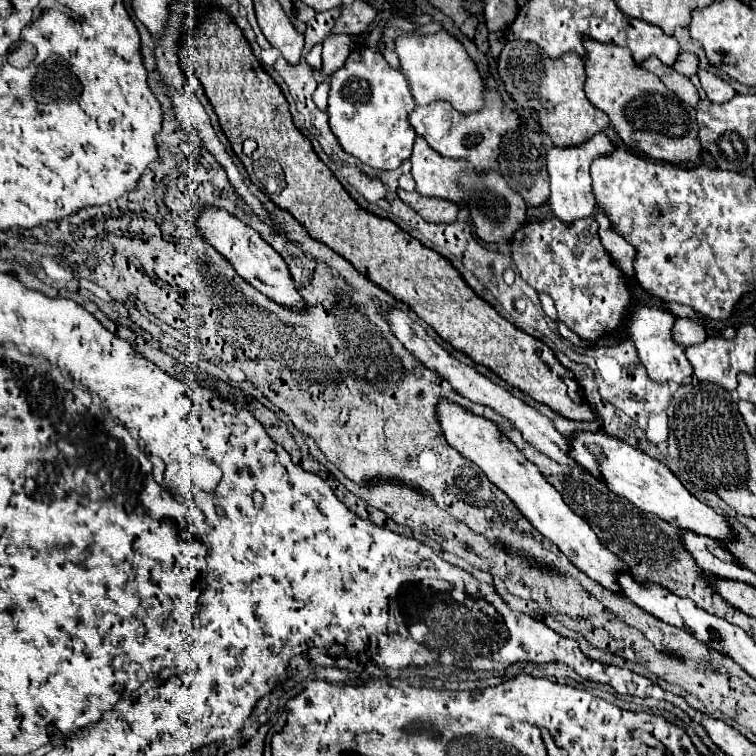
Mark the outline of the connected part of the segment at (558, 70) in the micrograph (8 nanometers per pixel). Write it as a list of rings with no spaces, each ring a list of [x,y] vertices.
[[[508,41],[496,61],[496,69],[506,93],[518,107],[534,111],[542,133],[546,133],[556,147],[580,145],[610,125],[610,119],[586,99],[584,61],[576,53],[564,53],[556,61],[542,61],[536,43]]]

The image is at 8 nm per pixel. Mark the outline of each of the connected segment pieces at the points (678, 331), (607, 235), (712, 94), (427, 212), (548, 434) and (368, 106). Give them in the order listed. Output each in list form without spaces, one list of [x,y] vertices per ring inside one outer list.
[[[676,317],[674,321],[674,327],[672,327],[672,339],[676,339],[676,343],[686,349],[694,343],[702,343],[706,341],[706,331],[700,323],[692,321],[692,319],[682,319],[682,317]]]
[[[596,211],[596,221],[600,225],[598,229],[598,235],[602,239],[602,245],[606,247],[606,251],[610,253],[614,265],[618,269],[622,269],[626,275],[634,275],[634,267],[632,267],[632,261],[634,261],[634,249],[614,231],[614,227],[610,225],[608,217],[602,215],[600,211]]]
[[[698,71],[698,75],[700,75],[702,89],[706,91],[706,97],[712,103],[726,103],[736,95],[736,91],[730,87],[730,83],[724,81],[722,77],[718,77],[710,71]]]
[[[398,189],[398,197],[410,205],[424,221],[428,223],[452,223],[456,221],[456,213],[458,213],[458,205],[452,201],[444,201],[444,199],[432,199],[432,197],[422,197],[416,191],[406,193],[402,189]]]
[[[390,307],[388,313],[386,313],[384,317],[386,317],[386,321],[388,321],[392,333],[396,335],[396,339],[398,339],[424,367],[432,369],[432,371],[438,373],[444,381],[448,381],[448,383],[452,385],[452,389],[456,389],[462,397],[466,397],[466,399],[470,399],[470,401],[474,401],[474,403],[486,405],[486,407],[494,409],[496,413],[500,413],[502,417],[506,417],[508,421],[512,421],[512,423],[522,431],[522,437],[524,437],[530,445],[534,445],[540,453],[552,457],[554,461],[558,461],[558,463],[562,463],[562,465],[576,465],[576,461],[572,461],[572,459],[568,457],[568,441],[566,441],[566,437],[560,435],[560,433],[556,431],[554,423],[552,423],[546,415],[542,415],[540,411],[536,411],[534,407],[530,407],[528,403],[524,403],[522,399],[514,397],[508,389],[504,389],[504,387],[492,383],[488,377],[484,377],[482,373],[478,373],[472,365],[466,365],[466,363],[458,361],[456,357],[452,357],[446,349],[442,349],[442,347],[426,333],[426,329],[424,329],[420,323],[412,321],[412,319],[410,319],[404,311],[400,311],[398,307]]]
[[[368,47],[352,49],[344,67],[330,77],[330,129],[348,155],[374,169],[390,171],[410,159],[416,133],[406,117],[412,109],[414,99],[406,77],[398,69],[392,69],[380,51]]]

